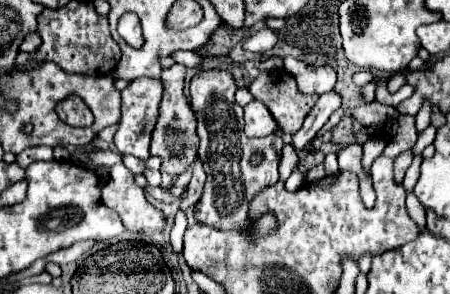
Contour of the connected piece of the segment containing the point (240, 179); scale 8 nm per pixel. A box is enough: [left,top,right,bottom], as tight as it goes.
[190,70,282,230]

